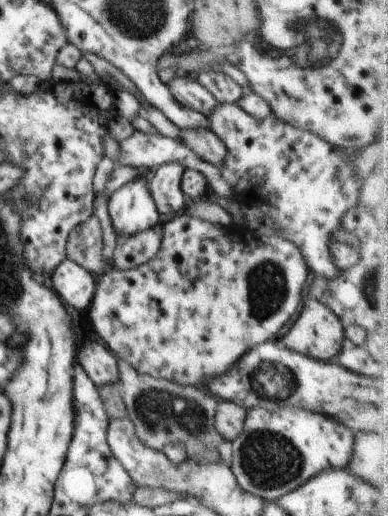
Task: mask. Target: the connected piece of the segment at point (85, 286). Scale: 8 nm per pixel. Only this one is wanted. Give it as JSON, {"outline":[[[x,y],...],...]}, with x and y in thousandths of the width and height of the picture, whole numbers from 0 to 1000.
{"outline":[[[168,502],[124,535],[168,589],[219,601],[237,587],[247,550],[237,531],[186,504]]]}

